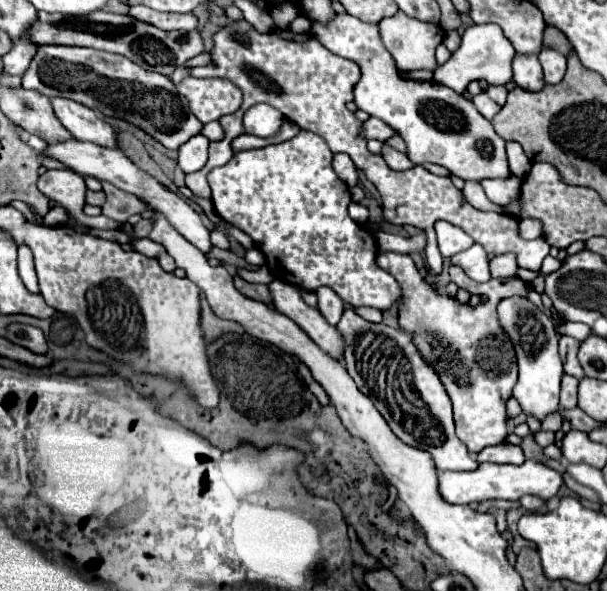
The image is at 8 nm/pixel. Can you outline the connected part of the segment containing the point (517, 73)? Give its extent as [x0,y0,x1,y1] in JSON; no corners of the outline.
[512,53,544,91]

